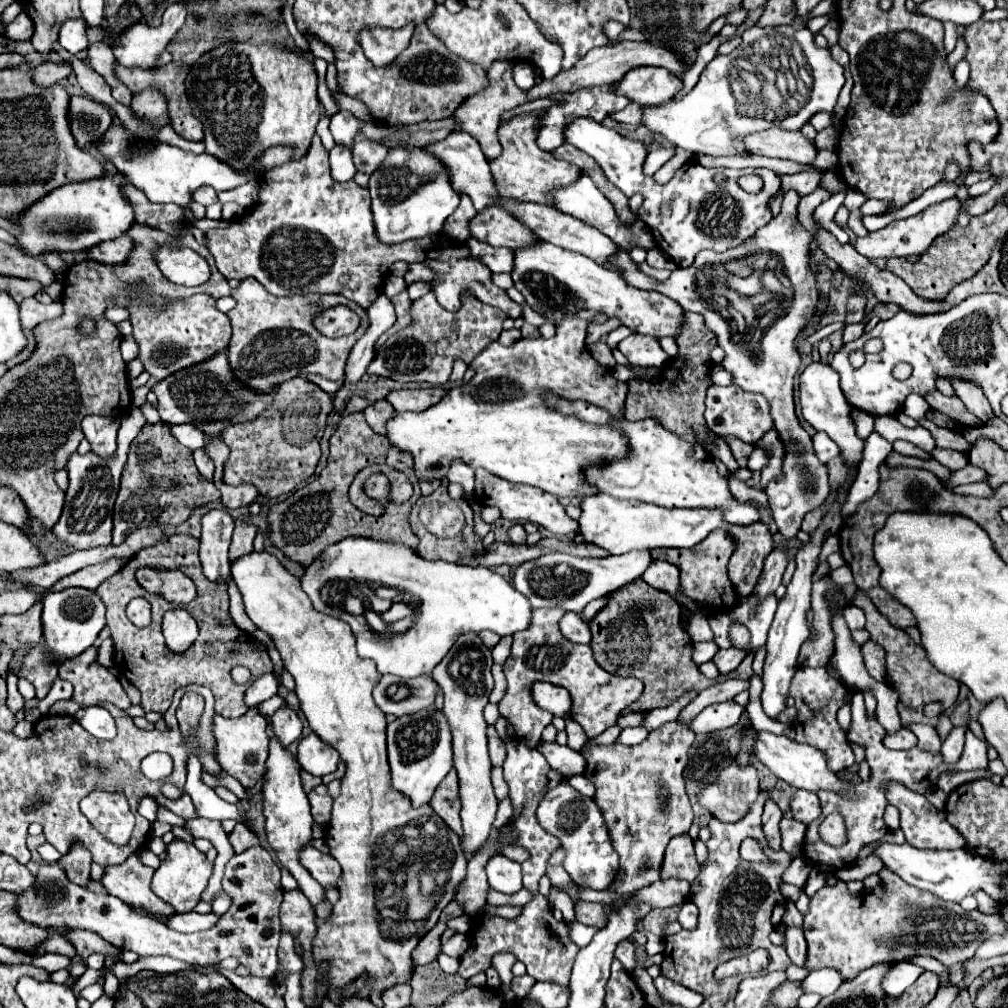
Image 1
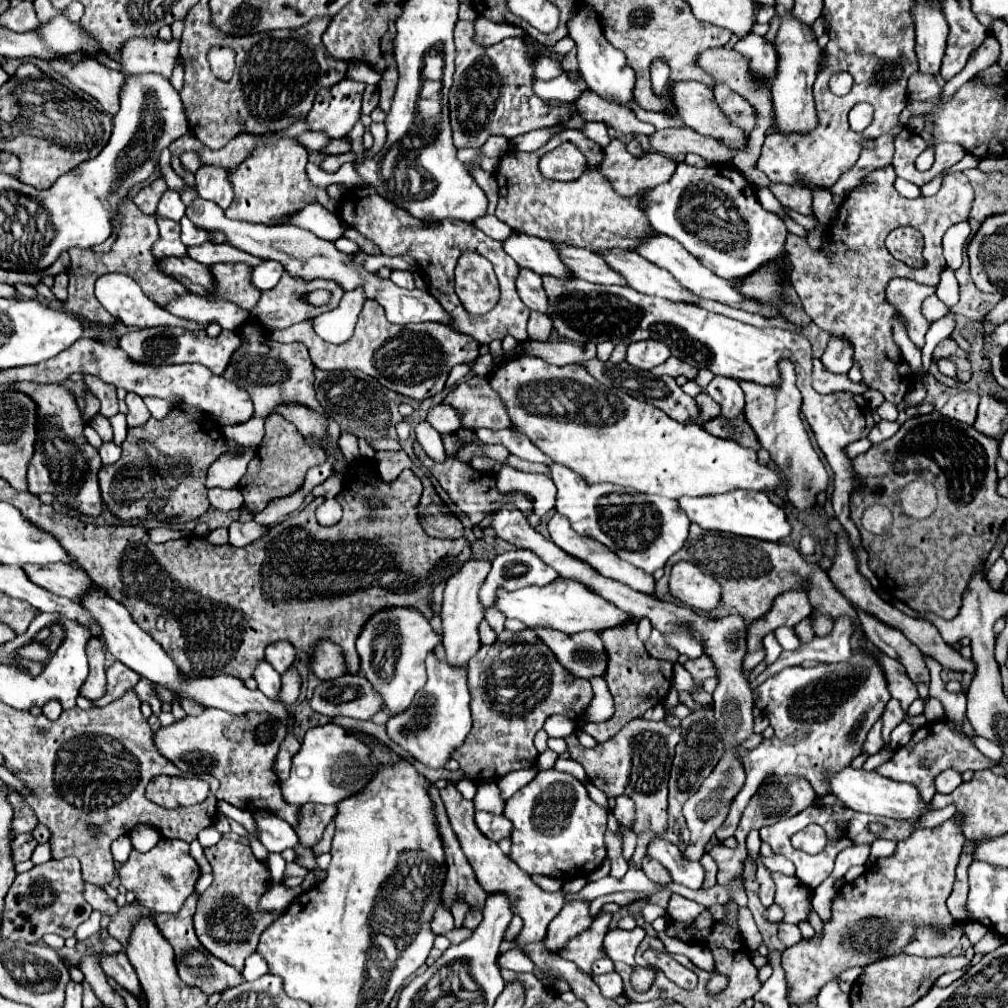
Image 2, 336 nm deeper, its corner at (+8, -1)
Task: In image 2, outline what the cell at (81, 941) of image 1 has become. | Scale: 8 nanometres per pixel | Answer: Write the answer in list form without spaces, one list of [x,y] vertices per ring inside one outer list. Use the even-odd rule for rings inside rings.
[[[116,953],[116,955],[102,955],[102,969],[106,975],[114,977],[128,993],[132,993],[136,999],[144,999],[144,991],[140,987],[140,981],[136,977],[134,967],[130,965],[126,953]]]

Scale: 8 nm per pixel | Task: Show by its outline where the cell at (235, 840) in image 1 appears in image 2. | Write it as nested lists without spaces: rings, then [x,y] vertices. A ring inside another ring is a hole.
[[[220,839],[216,845],[204,849],[206,859],[212,865],[214,881],[212,885],[198,895],[198,907],[194,913],[194,931],[200,943],[218,959],[244,969],[244,959],[252,955],[258,947],[262,931],[280,917],[280,913],[268,913],[258,909],[258,899],[270,889],[272,877],[264,863],[260,863],[248,845],[242,845],[232,839]]]

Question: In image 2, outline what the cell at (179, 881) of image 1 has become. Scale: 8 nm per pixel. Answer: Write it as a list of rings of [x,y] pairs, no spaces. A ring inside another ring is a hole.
[[[162,839],[148,853],[132,849],[126,863],[120,865],[118,877],[122,885],[136,895],[136,901],[156,913],[176,913],[180,911],[186,897],[194,891],[194,883],[200,877],[196,861],[188,853],[188,843],[180,839]]]

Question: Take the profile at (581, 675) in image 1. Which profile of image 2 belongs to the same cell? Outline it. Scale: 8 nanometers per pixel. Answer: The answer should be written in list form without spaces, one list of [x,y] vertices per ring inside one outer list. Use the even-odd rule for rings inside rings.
[[[526,631],[524,641],[486,649],[484,657],[482,657],[482,651],[478,651],[472,657],[472,663],[468,663],[468,685],[472,693],[470,709],[472,709],[474,725],[466,741],[456,751],[452,751],[452,759],[460,763],[460,771],[462,771],[460,779],[472,779],[476,783],[504,777],[510,771],[534,767],[534,735],[542,729],[544,721],[552,713],[562,713],[574,719],[578,725],[584,725],[586,707],[592,701],[590,681],[568,675],[568,671],[562,669],[562,665],[556,661],[552,651],[532,631]]]

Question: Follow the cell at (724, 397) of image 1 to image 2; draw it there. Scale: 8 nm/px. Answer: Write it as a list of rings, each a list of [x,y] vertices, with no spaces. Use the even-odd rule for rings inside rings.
[[[714,377],[706,387],[706,393],[722,407],[722,415],[728,419],[738,417],[744,409],[744,391],[734,379]]]

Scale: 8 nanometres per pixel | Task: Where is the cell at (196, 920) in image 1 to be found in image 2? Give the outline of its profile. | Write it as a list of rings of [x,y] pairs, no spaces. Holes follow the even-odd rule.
[[[276,883],[270,887],[270,891],[260,899],[262,911],[284,911],[288,907],[288,903],[292,903],[292,899],[296,899],[296,895],[300,895],[304,889],[302,887],[286,887],[282,883]]]

